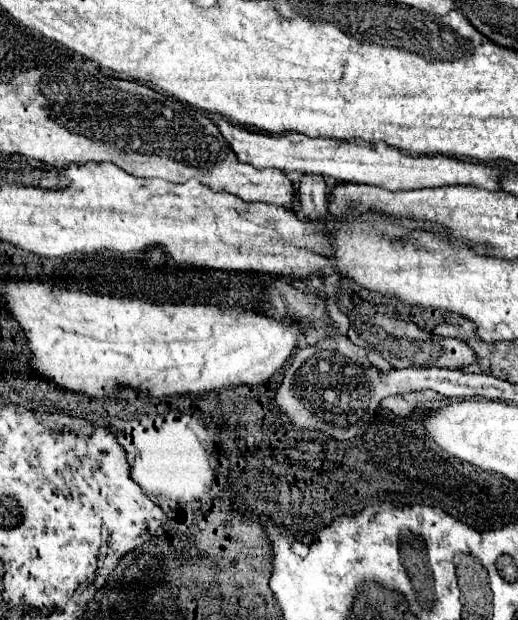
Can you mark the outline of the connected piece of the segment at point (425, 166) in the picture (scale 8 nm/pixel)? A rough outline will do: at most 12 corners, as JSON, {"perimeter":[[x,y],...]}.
{"perimeter":[[217,128],[255,168],[419,190],[501,190],[501,170],[383,142]]}

